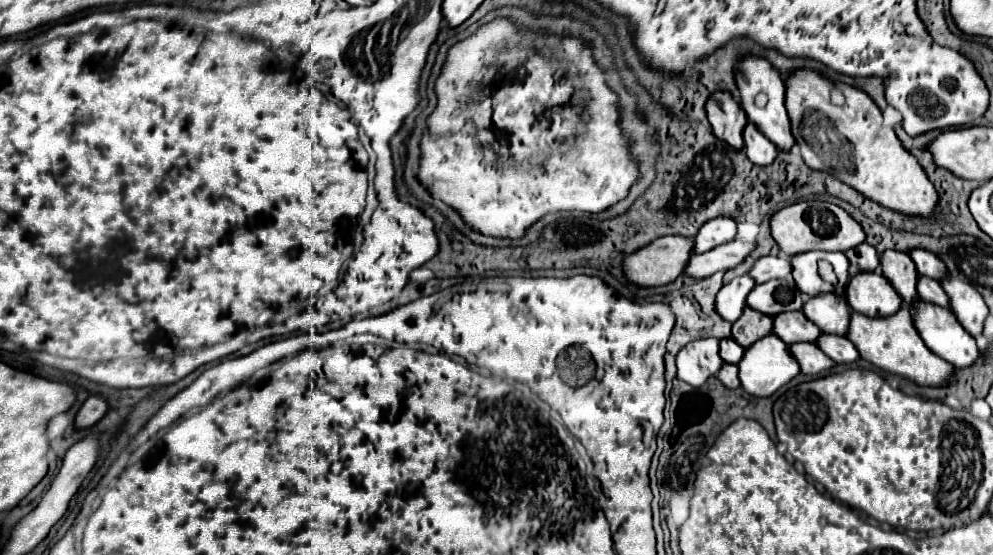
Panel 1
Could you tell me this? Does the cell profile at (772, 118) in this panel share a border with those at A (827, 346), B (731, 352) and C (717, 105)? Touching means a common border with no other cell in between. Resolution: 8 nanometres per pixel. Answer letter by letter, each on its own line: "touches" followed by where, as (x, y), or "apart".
A: apart
B: apart
C: touches (744, 111)

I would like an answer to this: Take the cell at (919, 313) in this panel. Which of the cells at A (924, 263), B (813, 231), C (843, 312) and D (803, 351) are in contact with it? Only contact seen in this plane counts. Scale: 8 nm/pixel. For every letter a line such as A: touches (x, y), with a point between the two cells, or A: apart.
A: apart
B: apart
C: apart
D: apart

